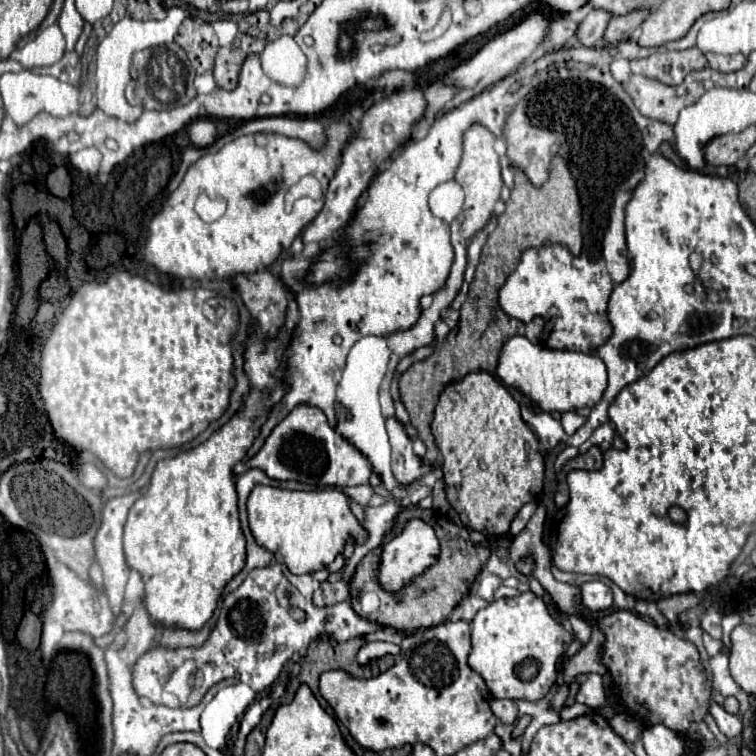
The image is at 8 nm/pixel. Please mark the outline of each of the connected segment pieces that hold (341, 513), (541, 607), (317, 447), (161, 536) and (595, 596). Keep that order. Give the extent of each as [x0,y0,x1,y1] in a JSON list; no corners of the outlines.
[[248,485,368,575],[468,591,572,701],[246,405,374,487],[124,333,284,629],[580,581,612,611]]

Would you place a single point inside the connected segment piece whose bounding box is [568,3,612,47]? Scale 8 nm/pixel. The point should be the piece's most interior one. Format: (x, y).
(591, 22)

